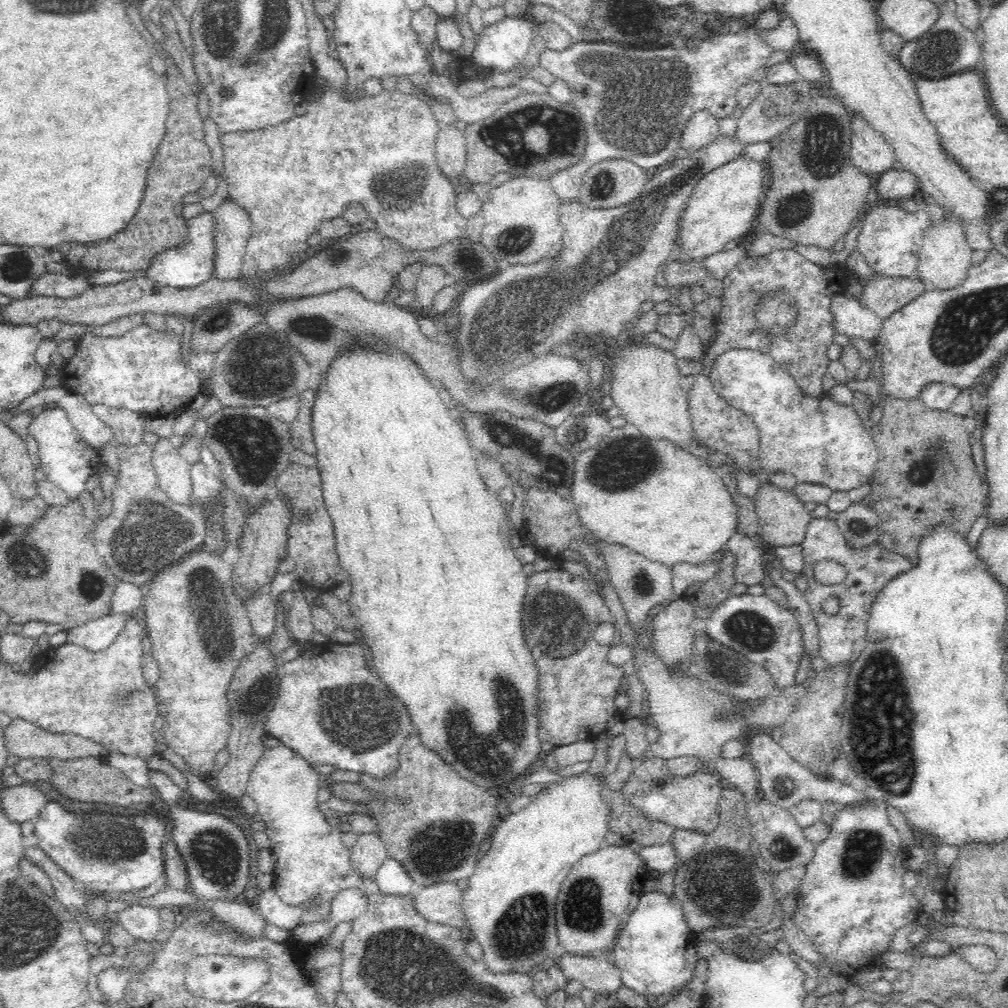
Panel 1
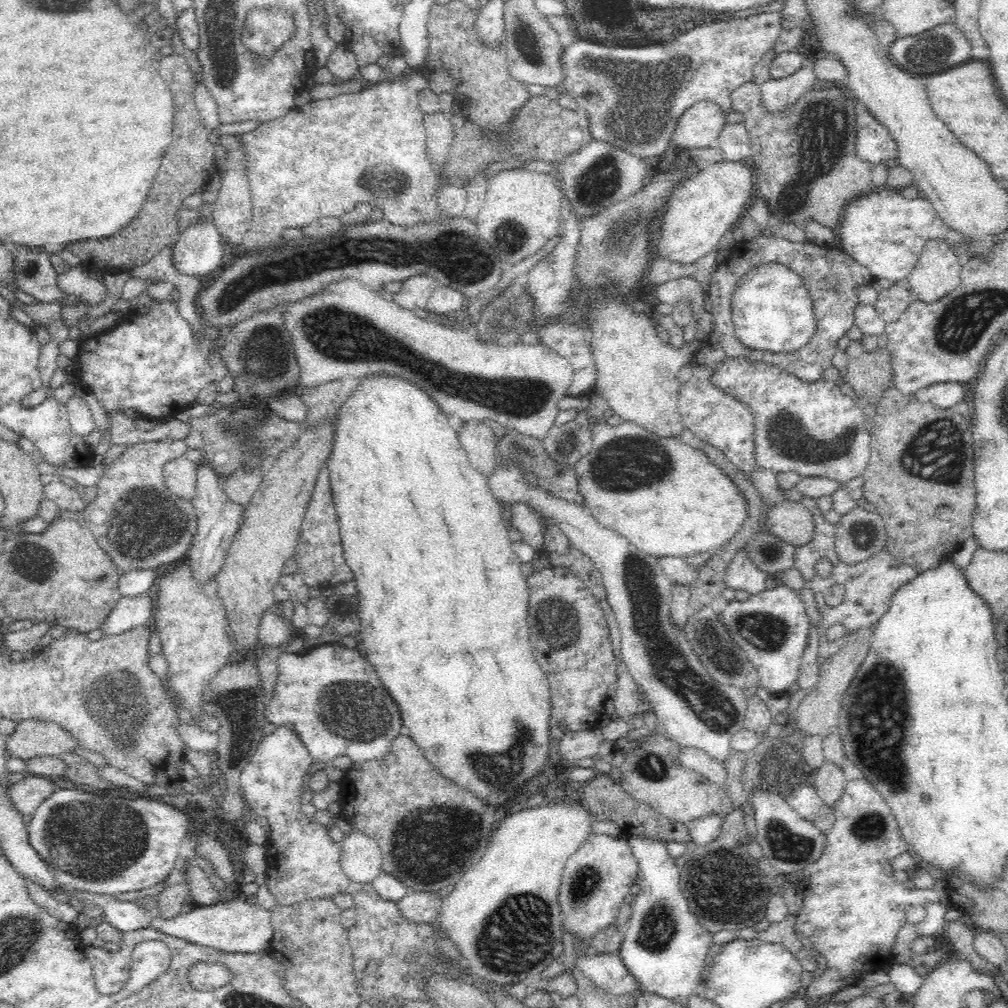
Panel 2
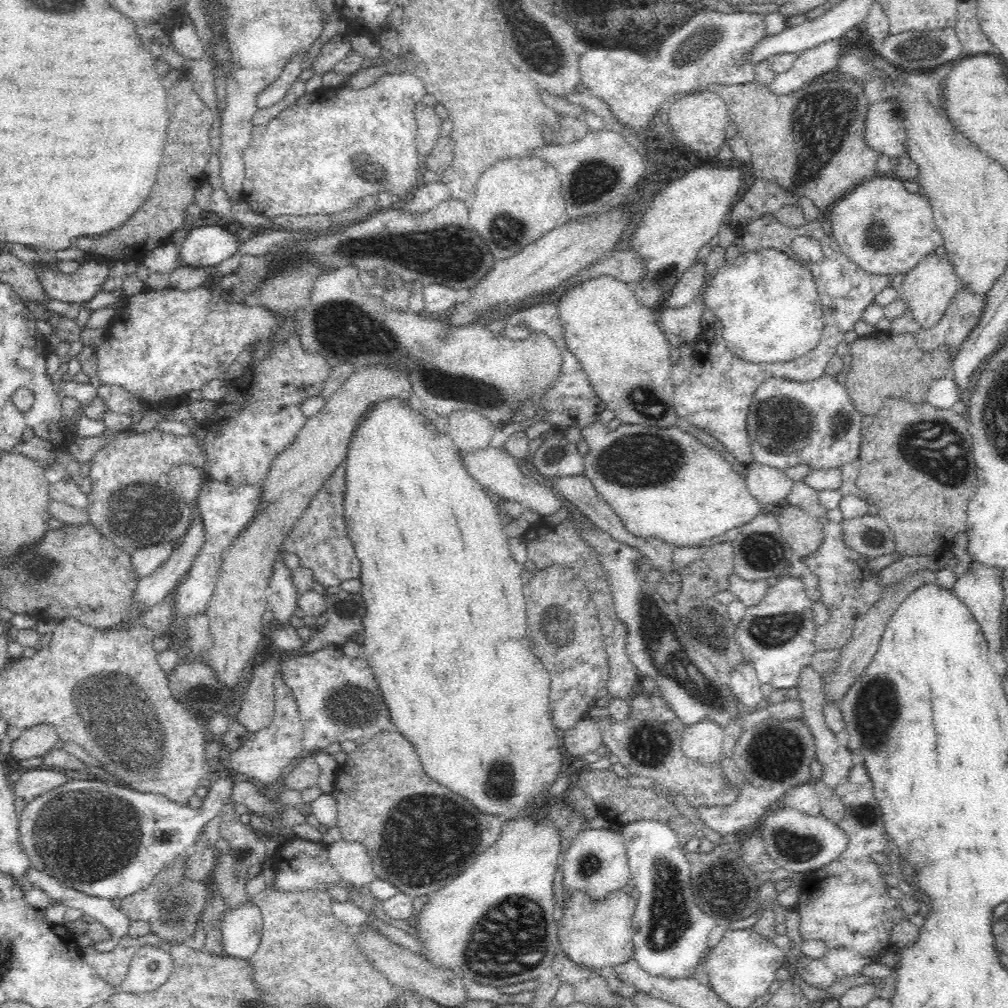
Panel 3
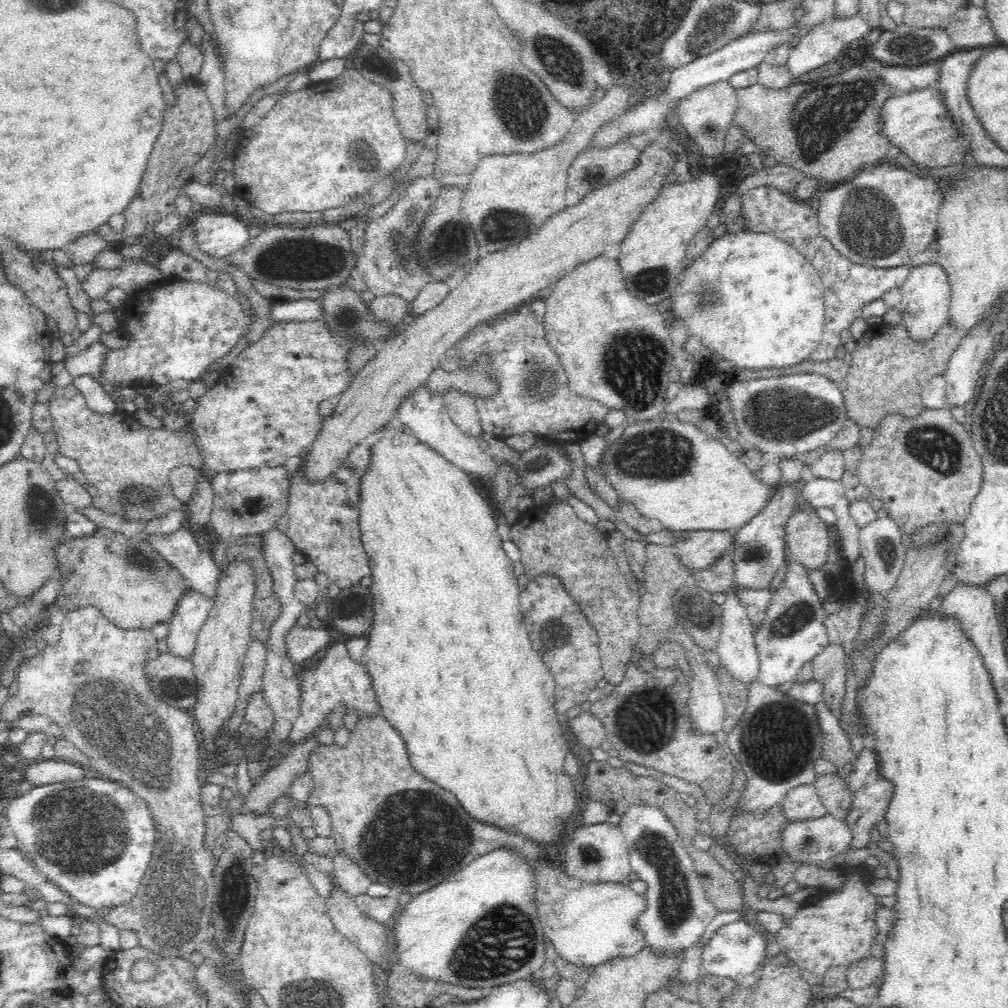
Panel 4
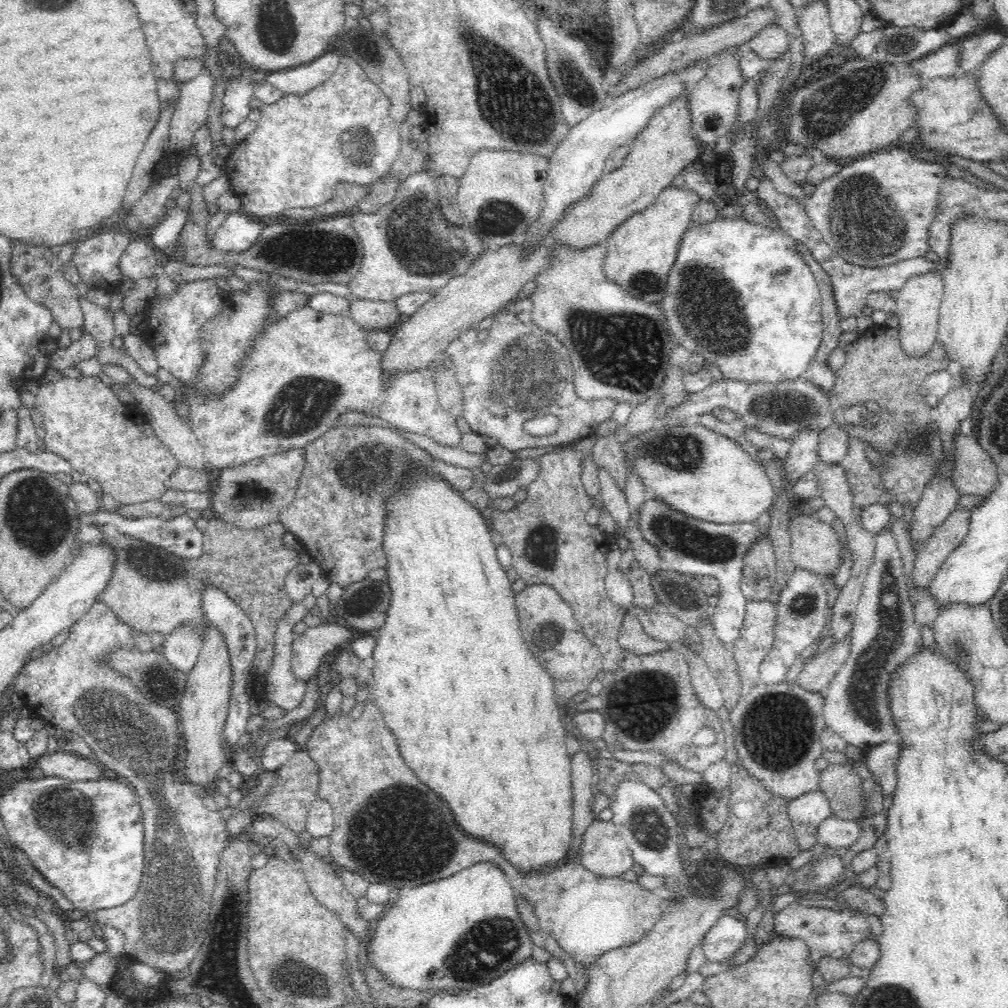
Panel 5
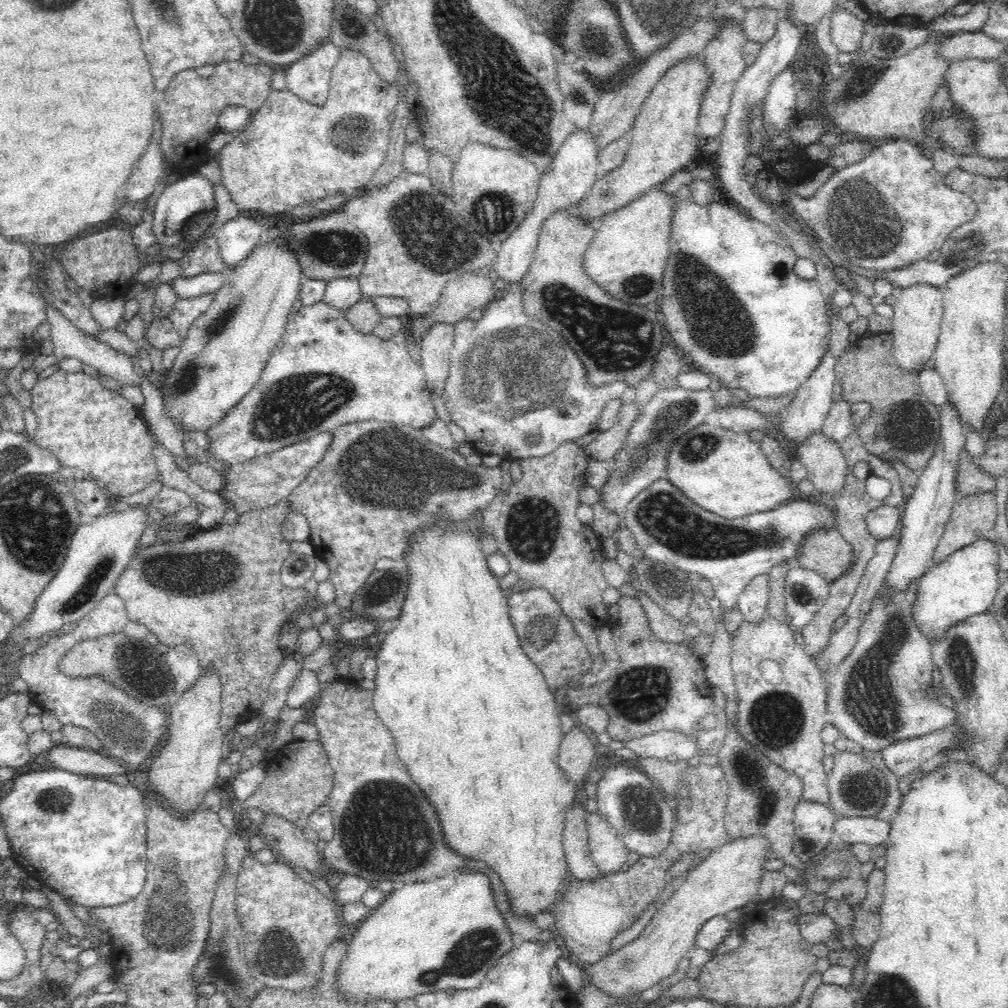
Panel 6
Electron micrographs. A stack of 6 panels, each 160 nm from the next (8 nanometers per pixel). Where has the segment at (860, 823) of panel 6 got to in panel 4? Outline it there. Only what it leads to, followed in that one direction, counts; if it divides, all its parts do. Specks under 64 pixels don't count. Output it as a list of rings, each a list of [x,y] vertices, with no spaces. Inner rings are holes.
[[[827,812],[818,818],[788,821],[781,830],[781,849],[794,862],[816,866],[816,864],[842,854],[850,846],[852,839],[850,827],[845,821],[834,818]]]

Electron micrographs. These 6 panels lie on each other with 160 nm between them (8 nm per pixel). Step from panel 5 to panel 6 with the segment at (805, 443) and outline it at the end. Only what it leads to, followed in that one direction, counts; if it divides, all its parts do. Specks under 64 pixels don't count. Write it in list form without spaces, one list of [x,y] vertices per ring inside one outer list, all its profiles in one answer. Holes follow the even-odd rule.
[[[782,14],[782,17],[776,24],[776,34],[766,40],[766,44],[761,46],[760,52],[756,57],[753,64],[747,66],[741,77],[736,81],[731,96],[731,105],[728,115],[725,120],[725,128],[722,135],[719,138],[720,146],[717,150],[718,163],[720,163],[720,170],[718,170],[718,186],[721,190],[727,192],[729,197],[733,199],[734,203],[738,205],[740,209],[744,209],[744,212],[752,217],[754,220],[758,220],[774,227],[783,237],[787,239],[789,245],[794,250],[796,257],[806,258],[816,265],[815,281],[820,285],[823,297],[827,304],[827,315],[832,316],[839,311],[839,307],[832,303],[832,298],[837,292],[838,284],[836,279],[832,277],[832,272],[824,266],[822,258],[818,258],[818,254],[814,252],[814,248],[810,246],[808,238],[805,234],[792,231],[786,222],[782,221],[780,215],[771,208],[768,201],[761,197],[755,189],[751,188],[746,180],[746,159],[753,153],[749,150],[749,125],[753,122],[754,106],[760,104],[767,95],[768,88],[773,81],[773,78],[780,74],[786,67],[793,64],[794,56],[798,52],[798,47],[803,41],[802,33],[804,29],[794,20],[788,20],[786,14]],[[826,351],[823,354],[821,363],[815,368],[815,371],[798,387],[792,403],[789,405],[788,410],[785,411],[782,418],[780,418],[780,426],[783,427],[781,432],[782,436],[790,442],[795,442],[792,450],[798,446],[798,442],[804,442],[810,434],[816,434],[821,430],[824,424],[824,418],[828,414],[828,410],[832,407],[832,388],[834,382],[837,381],[835,374],[837,358]]]

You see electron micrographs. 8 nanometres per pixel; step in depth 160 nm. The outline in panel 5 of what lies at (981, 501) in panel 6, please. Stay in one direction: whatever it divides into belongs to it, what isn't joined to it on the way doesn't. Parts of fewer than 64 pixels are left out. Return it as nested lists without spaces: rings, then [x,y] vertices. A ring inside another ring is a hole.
[[[955,509],[917,550],[911,577],[914,586],[928,591],[937,570],[968,534],[971,510]]]

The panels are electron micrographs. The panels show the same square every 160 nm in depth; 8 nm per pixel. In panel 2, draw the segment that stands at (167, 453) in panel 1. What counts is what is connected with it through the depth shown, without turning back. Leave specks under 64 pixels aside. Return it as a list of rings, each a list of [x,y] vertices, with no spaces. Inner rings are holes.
[[[184,456],[168,461],[163,468],[163,479],[170,493],[191,501],[195,495],[197,466],[198,463]]]

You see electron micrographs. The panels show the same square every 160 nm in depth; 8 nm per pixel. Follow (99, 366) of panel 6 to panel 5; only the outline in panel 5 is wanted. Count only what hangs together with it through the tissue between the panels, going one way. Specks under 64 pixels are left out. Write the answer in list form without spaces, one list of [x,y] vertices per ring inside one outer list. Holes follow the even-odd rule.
[[[102,364],[102,371],[110,376],[116,383],[125,384],[126,388],[132,393],[137,401],[137,406],[143,412],[143,416],[148,420],[154,432],[160,437],[164,446],[169,449],[172,456],[179,462],[179,466],[192,468],[192,470],[205,470],[206,459],[204,458],[204,449],[198,442],[196,435],[188,421],[182,419],[176,413],[176,407],[171,402],[166,402],[162,396],[146,386],[138,384],[131,374],[128,374],[121,366],[115,364]]]

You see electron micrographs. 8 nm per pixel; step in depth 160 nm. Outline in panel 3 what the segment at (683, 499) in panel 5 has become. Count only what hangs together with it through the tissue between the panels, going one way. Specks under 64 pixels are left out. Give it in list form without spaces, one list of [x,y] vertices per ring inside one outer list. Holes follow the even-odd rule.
[[[599,420],[593,422],[590,426],[585,426],[581,430],[583,445],[587,448],[587,454],[583,456],[583,472],[582,474],[589,478],[605,504],[610,506],[612,510],[623,520],[624,526],[634,535],[638,536],[641,541],[643,538],[660,538],[662,542],[666,542],[672,548],[687,546],[689,548],[698,549],[698,544],[706,542],[710,538],[718,538],[727,534],[732,528],[750,522],[760,512],[759,502],[751,495],[748,490],[747,482],[744,477],[736,472],[736,469],[717,451],[713,448],[706,447],[692,433],[686,433],[676,426],[670,428],[656,428],[655,426],[642,426],[635,424],[621,423],[616,430],[607,430],[606,425]]]

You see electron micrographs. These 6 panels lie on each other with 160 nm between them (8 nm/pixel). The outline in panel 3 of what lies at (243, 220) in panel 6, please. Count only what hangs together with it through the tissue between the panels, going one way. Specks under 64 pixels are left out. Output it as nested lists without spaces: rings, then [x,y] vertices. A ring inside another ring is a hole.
[[[218,225],[188,228],[186,239],[180,246],[182,265],[216,267],[230,258],[240,248],[238,237]]]

